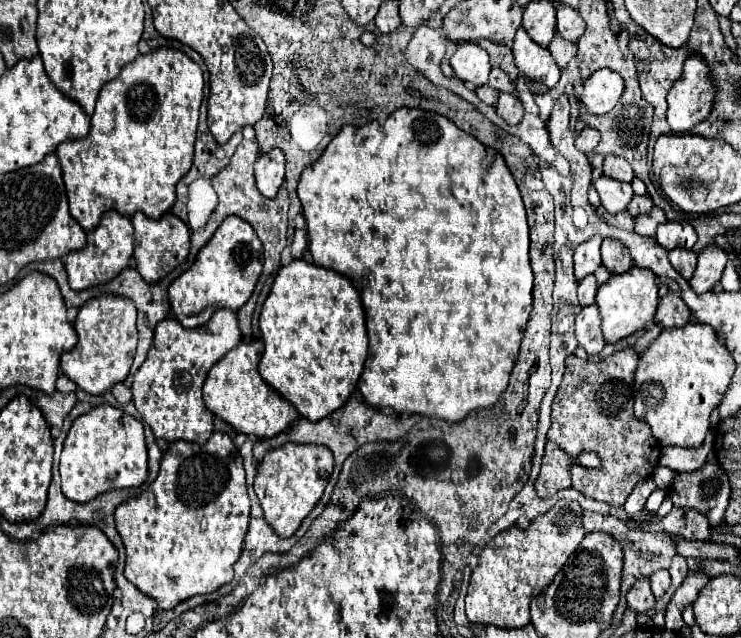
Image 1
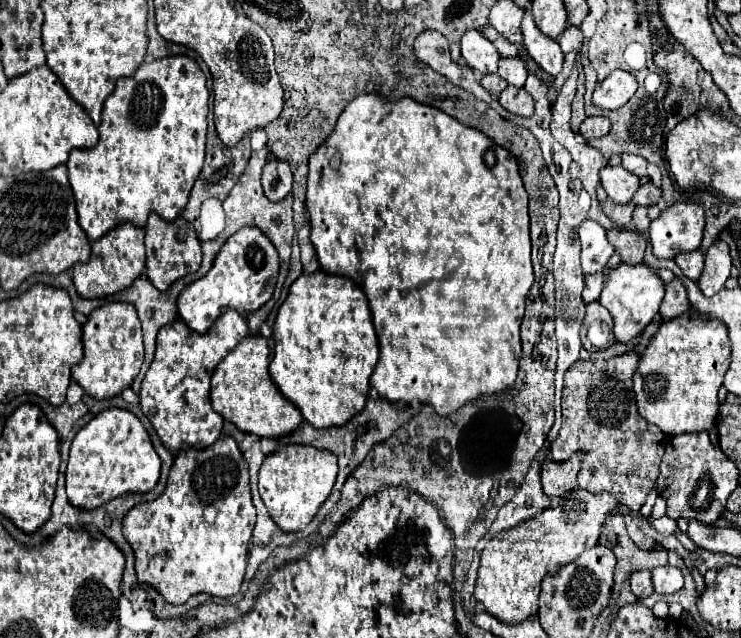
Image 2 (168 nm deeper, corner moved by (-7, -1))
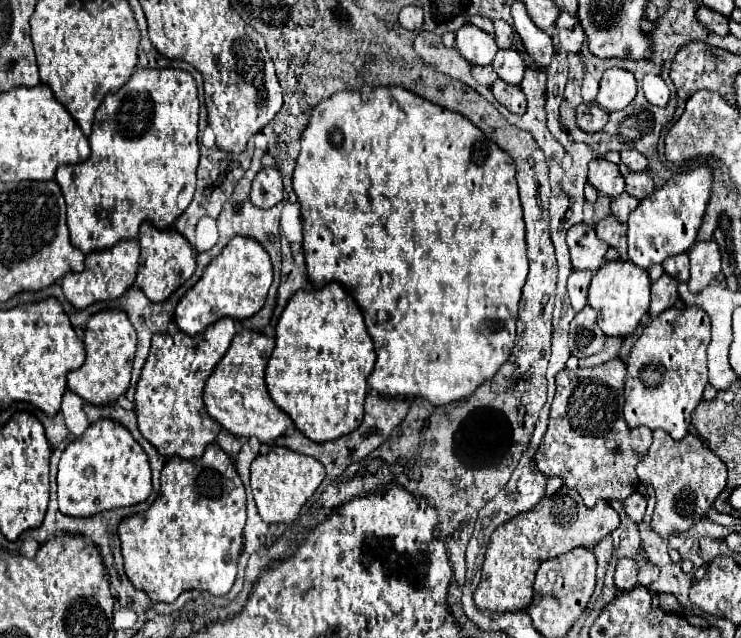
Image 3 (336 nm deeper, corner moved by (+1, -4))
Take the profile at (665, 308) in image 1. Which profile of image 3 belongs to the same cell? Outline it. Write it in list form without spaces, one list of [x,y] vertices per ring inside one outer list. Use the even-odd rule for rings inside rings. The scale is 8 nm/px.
[[[663,273],[651,285],[651,307],[649,307],[649,315],[657,317],[665,309],[673,307],[677,303],[677,299],[679,299],[677,281],[673,281],[673,277],[669,277],[667,273]]]

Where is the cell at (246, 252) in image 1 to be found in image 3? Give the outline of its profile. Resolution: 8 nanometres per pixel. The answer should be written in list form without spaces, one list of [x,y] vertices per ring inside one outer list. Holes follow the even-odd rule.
[[[233,237],[225,245],[221,255],[207,265],[203,277],[195,283],[195,287],[191,287],[179,301],[175,309],[175,323],[183,333],[193,337],[203,333],[209,325],[213,325],[221,317],[231,317],[239,321],[249,319],[263,307],[271,281],[273,281],[271,261],[261,243],[247,237]]]

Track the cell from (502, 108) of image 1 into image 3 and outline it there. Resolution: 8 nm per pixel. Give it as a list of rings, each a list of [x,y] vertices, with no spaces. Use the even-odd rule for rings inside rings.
[[[497,79],[493,85],[491,85],[491,91],[495,95],[495,99],[505,107],[509,109],[511,113],[517,113],[517,115],[523,115],[527,111],[527,101],[525,101],[525,95],[519,87],[515,85],[509,85],[507,81],[501,81]]]

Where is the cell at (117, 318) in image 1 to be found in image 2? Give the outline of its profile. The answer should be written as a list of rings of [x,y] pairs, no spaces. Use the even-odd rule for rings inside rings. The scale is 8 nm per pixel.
[[[109,302],[93,310],[93,314],[87,316],[87,322],[83,326],[83,346],[85,356],[83,362],[75,364],[71,370],[73,380],[77,380],[83,390],[97,400],[121,394],[125,388],[131,386],[143,362],[141,322],[137,318],[137,310],[123,302]]]

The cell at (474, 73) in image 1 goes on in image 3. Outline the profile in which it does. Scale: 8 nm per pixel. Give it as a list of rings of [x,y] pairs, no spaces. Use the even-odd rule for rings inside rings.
[[[463,25],[457,31],[457,51],[471,61],[473,65],[489,65],[495,57],[495,53],[499,51],[495,37],[485,33],[483,29],[477,29],[475,25]]]

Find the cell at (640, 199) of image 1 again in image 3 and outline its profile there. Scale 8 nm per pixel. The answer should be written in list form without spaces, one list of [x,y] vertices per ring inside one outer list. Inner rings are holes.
[[[637,171],[637,173],[629,173],[625,177],[627,181],[627,193],[635,199],[645,199],[649,197],[653,191],[655,191],[655,185],[653,185],[653,177],[649,175],[649,171]]]

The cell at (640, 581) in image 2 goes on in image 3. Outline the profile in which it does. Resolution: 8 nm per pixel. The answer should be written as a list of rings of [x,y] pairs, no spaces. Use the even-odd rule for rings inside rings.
[[[629,557],[619,559],[617,567],[615,567],[615,575],[613,575],[615,587],[619,591],[627,591],[627,589],[635,587],[637,585],[637,571],[639,571],[639,567],[633,559],[629,559]]]

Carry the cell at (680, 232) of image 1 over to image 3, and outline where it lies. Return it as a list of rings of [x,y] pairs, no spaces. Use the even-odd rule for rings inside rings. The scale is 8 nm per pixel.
[[[699,163],[689,167],[687,171],[675,173],[665,185],[655,189],[653,195],[643,199],[639,207],[629,215],[627,219],[629,259],[637,267],[649,269],[651,265],[663,263],[665,257],[689,251],[689,247],[695,243],[705,207],[711,197],[713,175],[715,171],[709,163]]]

